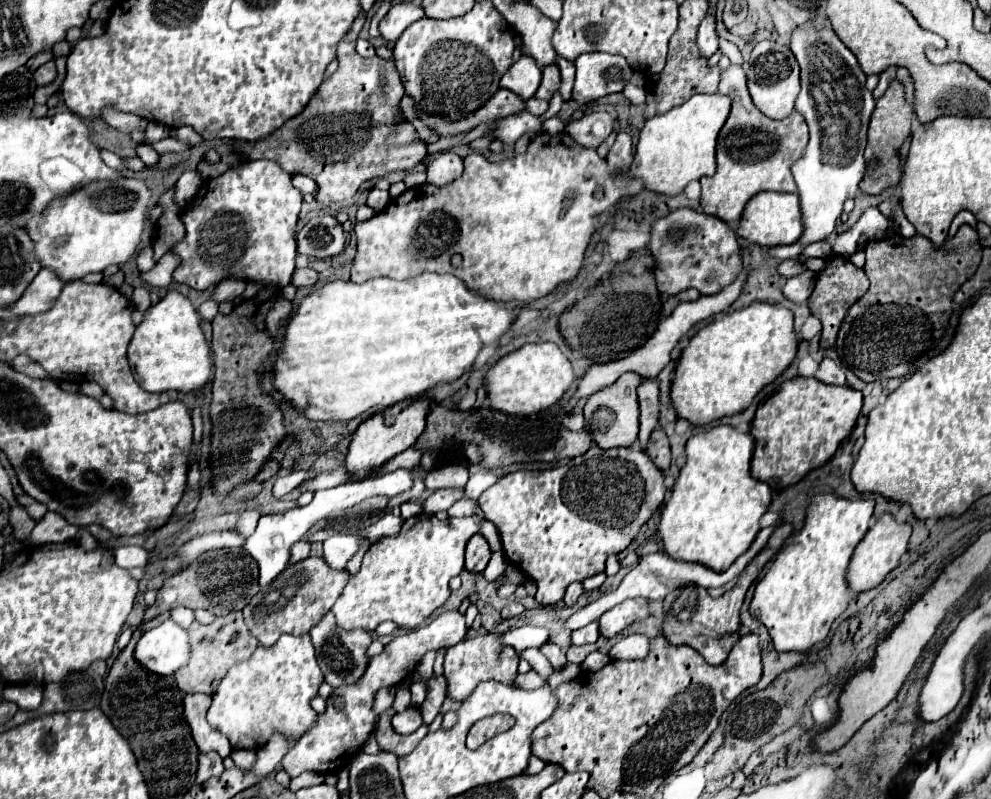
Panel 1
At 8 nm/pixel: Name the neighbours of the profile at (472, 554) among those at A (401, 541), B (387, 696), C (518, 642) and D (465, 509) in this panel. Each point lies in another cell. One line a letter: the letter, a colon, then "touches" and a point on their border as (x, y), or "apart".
A: touches (465, 548)
B: apart
C: apart
D: apart

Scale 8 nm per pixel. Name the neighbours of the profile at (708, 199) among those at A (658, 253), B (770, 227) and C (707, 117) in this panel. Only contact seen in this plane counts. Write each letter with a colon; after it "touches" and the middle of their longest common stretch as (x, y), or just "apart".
A: touches (716, 216)
B: touches (758, 193)
C: touches (718, 133)

